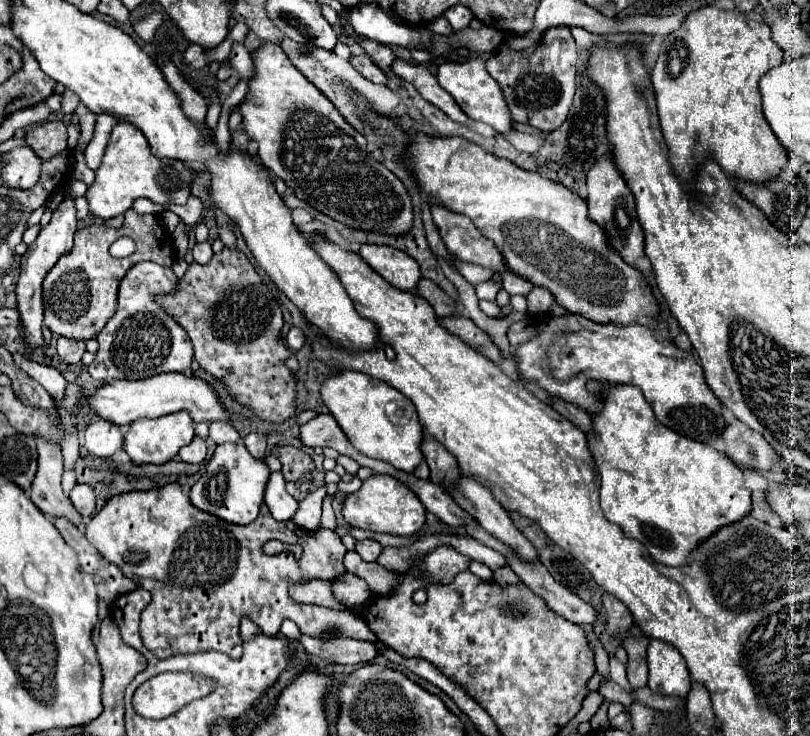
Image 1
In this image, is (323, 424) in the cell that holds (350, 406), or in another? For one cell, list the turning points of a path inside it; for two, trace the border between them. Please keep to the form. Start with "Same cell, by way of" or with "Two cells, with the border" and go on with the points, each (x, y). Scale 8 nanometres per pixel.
Two cells, with the border (329, 412), (336, 418), (338, 425), (340, 425), (346, 437), (348, 437), (350, 443), (360, 453), (371, 458)

